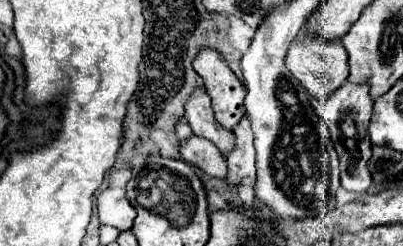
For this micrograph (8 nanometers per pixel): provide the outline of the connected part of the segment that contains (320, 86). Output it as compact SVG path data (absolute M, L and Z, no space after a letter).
M301 35L289 49L287 59L285 59L289 71L293 73L293 77L303 85L303 89L311 95L317 97L321 101L325 101L331 93L335 93L335 89L339 89L349 75L349 63L347 63L347 51L339 41L319 41L317 37L305 37Z

